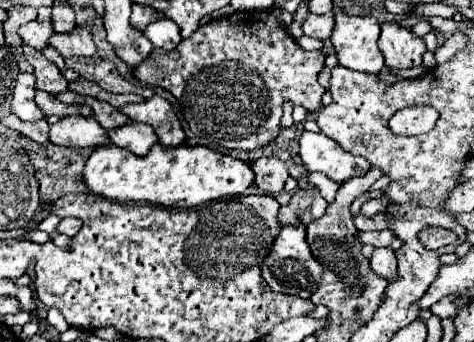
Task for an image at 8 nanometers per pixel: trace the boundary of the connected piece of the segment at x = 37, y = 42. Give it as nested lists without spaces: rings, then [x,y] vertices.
[[[33,20],[33,22],[19,28],[21,40],[25,44],[33,46],[35,50],[43,50],[47,46],[47,38],[51,38],[51,34],[55,34],[55,32],[53,32],[53,26],[49,20],[45,20],[45,22]]]

